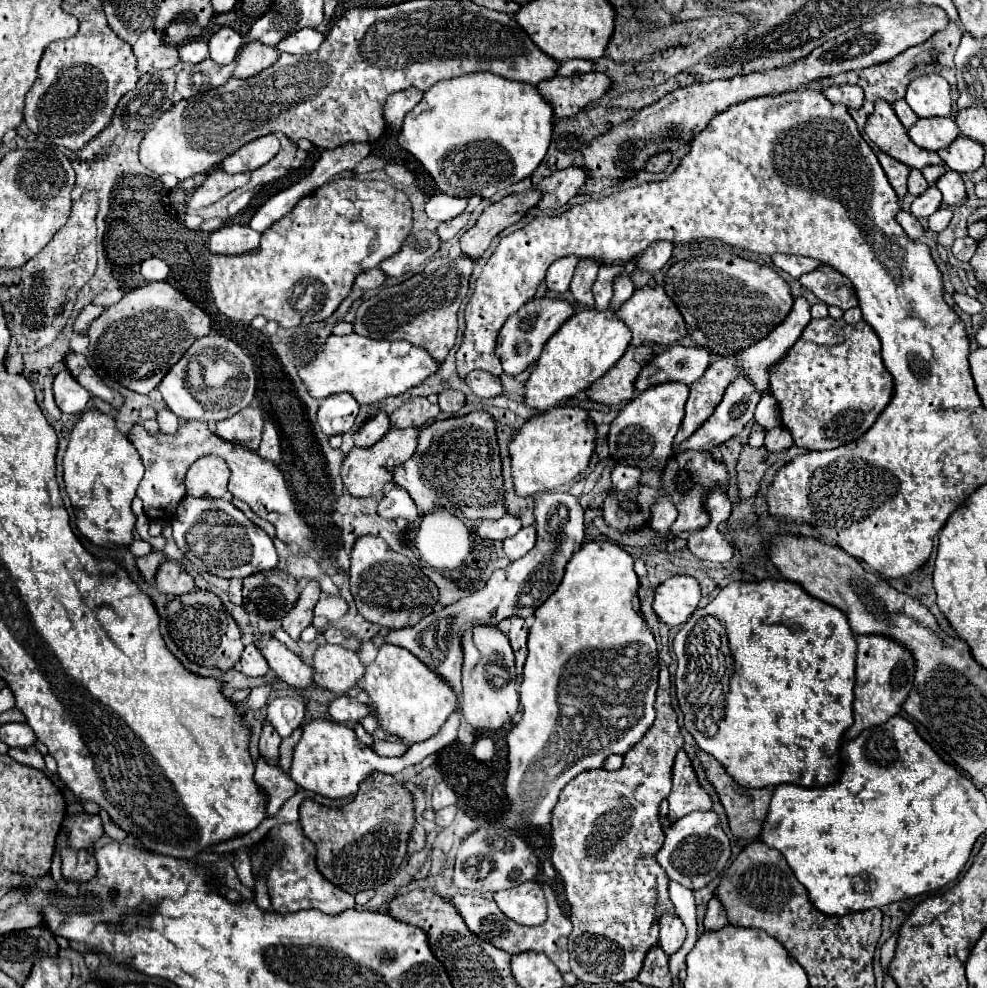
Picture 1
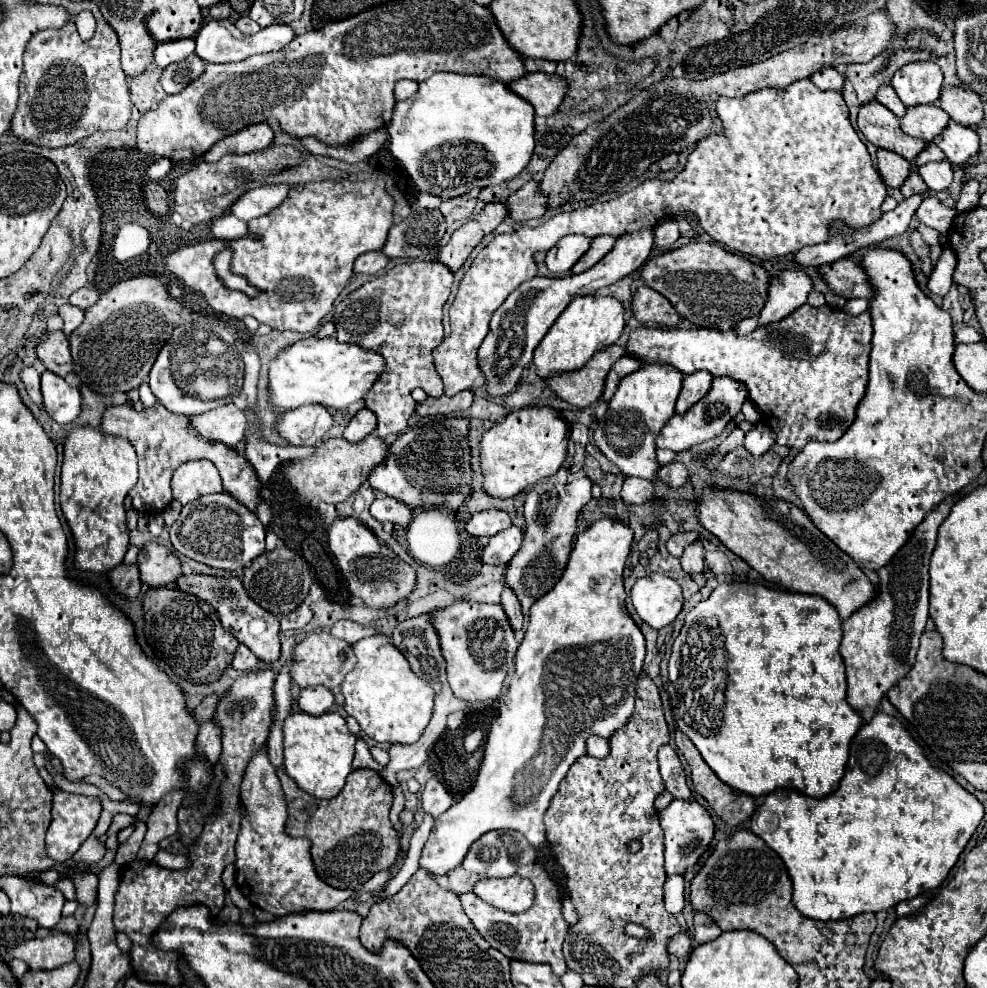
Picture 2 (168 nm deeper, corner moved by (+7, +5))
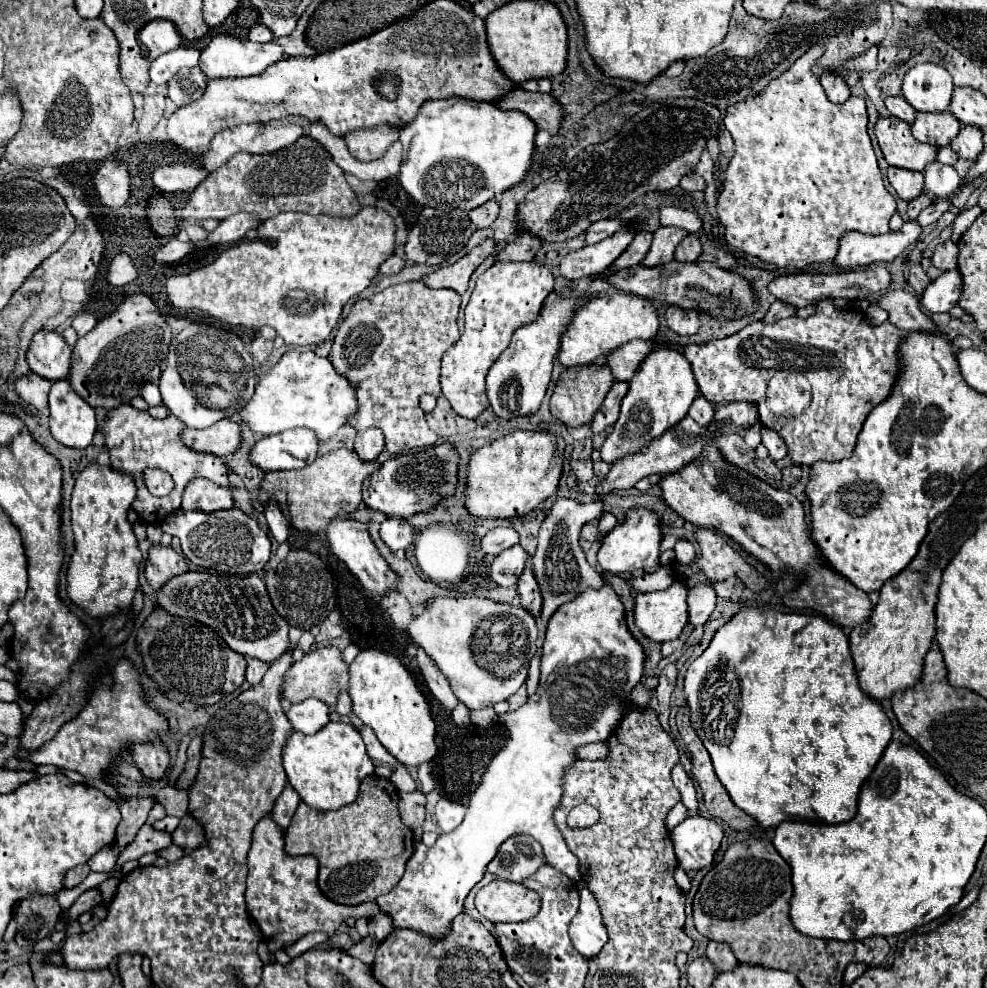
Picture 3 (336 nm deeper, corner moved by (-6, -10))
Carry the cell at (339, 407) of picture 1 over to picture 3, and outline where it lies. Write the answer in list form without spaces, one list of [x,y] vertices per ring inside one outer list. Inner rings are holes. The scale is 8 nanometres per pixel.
[[[297,427],[281,435],[261,437],[251,451],[251,461],[263,471],[303,469],[317,459],[319,443],[311,429]]]

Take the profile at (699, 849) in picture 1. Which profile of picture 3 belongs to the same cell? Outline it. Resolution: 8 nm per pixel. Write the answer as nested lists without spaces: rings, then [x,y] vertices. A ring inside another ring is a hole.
[[[701,815],[687,817],[671,831],[679,867],[687,873],[709,867],[721,845],[721,839],[721,825],[715,819],[705,819]]]

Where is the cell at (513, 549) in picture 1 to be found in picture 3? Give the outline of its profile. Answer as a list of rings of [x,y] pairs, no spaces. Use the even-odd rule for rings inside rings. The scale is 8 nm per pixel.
[[[513,545],[511,549],[503,551],[495,557],[491,565],[491,577],[501,587],[511,587],[519,581],[525,565],[527,565],[529,553],[521,545]]]

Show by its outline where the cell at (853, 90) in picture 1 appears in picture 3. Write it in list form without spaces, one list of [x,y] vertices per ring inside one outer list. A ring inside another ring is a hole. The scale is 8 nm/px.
[[[823,73],[821,75],[821,85],[823,85],[829,101],[833,101],[833,103],[843,103],[851,97],[851,91],[849,91],[849,87],[847,87],[847,83],[841,75]]]

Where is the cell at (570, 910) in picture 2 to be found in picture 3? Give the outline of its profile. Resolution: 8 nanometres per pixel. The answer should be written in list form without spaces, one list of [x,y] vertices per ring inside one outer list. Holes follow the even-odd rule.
[[[581,881],[581,885],[579,885],[581,903],[579,903],[577,915],[573,917],[573,921],[569,925],[569,935],[571,935],[575,949],[583,957],[589,959],[589,957],[597,955],[601,951],[601,947],[607,943],[607,931],[603,927],[601,913],[599,913],[595,897],[583,885],[585,883]]]

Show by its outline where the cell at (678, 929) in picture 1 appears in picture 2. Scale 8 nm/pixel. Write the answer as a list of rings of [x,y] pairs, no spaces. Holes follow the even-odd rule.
[[[684,932],[676,934],[668,944],[668,952],[674,954],[676,958],[686,958],[690,954],[690,950],[692,950],[692,940]]]

